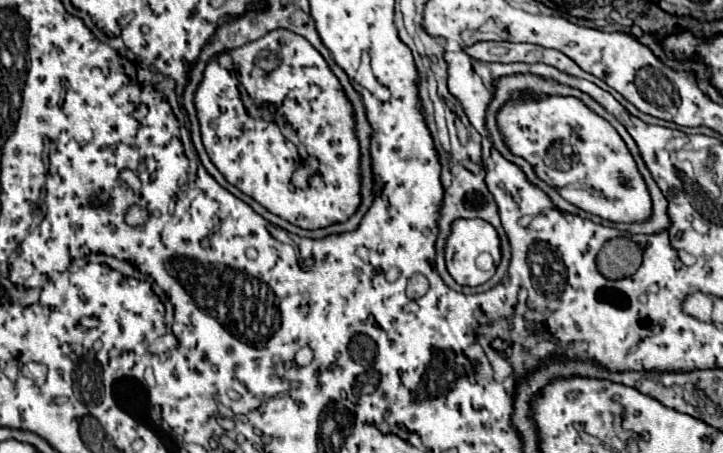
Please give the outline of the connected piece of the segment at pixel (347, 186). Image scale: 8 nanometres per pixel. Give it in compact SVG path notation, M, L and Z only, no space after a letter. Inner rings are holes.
M284 28L272 30L262 40L244 44L230 52L234 70L220 66L218 58L204 70L204 80L196 90L194 102L200 118L202 140L210 160L216 168L248 196L264 208L306 230L326 228L330 224L346 222L362 204L362 172L360 172L360 144L356 136L354 108L340 86L340 80L328 68L312 44ZM256 50L268 50L280 58L280 66L266 72L256 64ZM240 86L256 100L282 102L280 112L292 124L298 138L306 144L310 156L318 158L322 176L310 182L310 190L300 190L292 184L292 172L300 164L296 146L282 136L274 120L254 120L240 98Z

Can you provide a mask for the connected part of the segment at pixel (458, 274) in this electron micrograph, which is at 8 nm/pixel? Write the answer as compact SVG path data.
M478 218L476 220L456 220L452 224L452 234L448 236L448 242L446 242L446 266L448 266L450 276L460 286L480 286L480 284L488 282L494 276L494 272L484 272L476 264L476 258L484 252L492 256L494 268L496 268L502 260L498 232L494 232L494 228L490 228L490 224L486 224L484 220L478 220Z

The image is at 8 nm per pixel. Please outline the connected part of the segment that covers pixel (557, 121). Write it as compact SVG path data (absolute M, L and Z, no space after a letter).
M548 96L546 100L538 102L538 100L518 98L508 102L498 112L498 126L508 148L516 156L522 156L524 160L528 160L536 176L542 178L546 184L554 186L558 194L570 204L610 222L644 222L650 216L650 208L652 208L650 194L646 190L642 176L638 174L638 168L624 140L604 118L594 114L580 100Z

